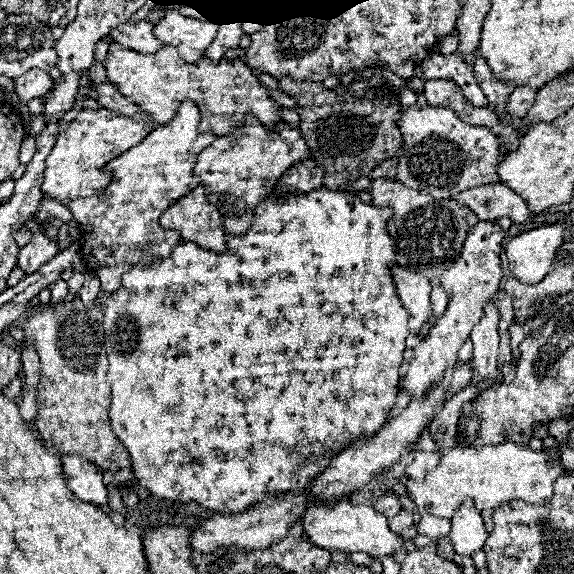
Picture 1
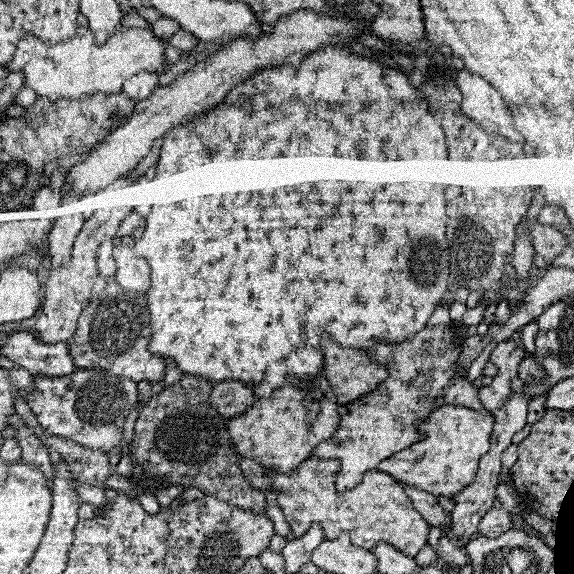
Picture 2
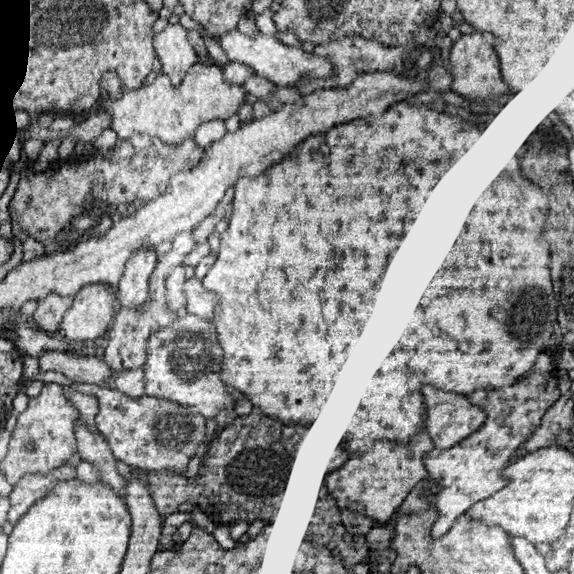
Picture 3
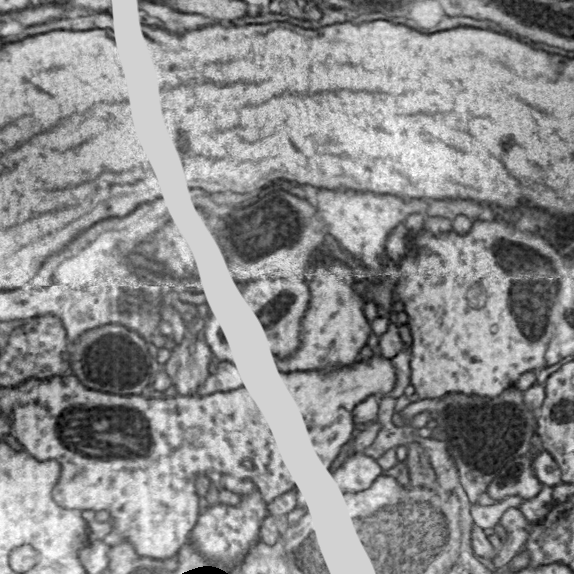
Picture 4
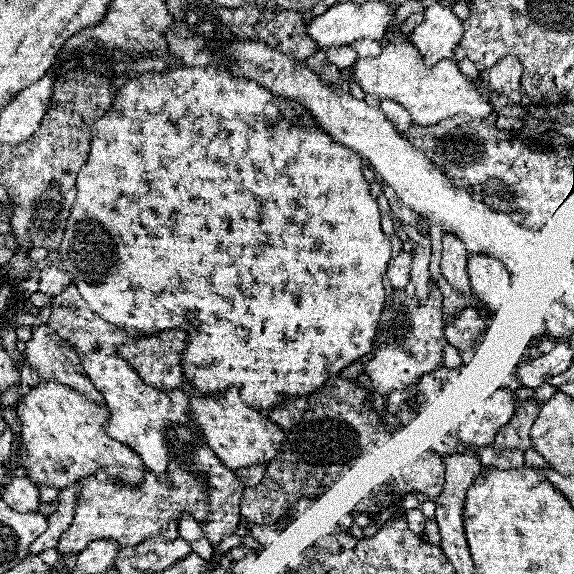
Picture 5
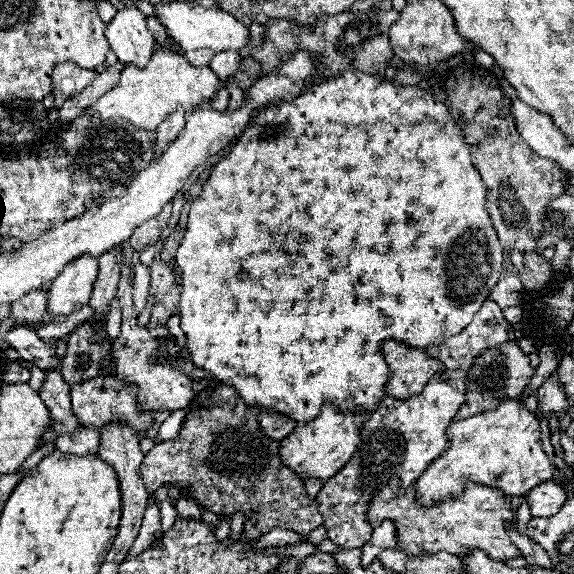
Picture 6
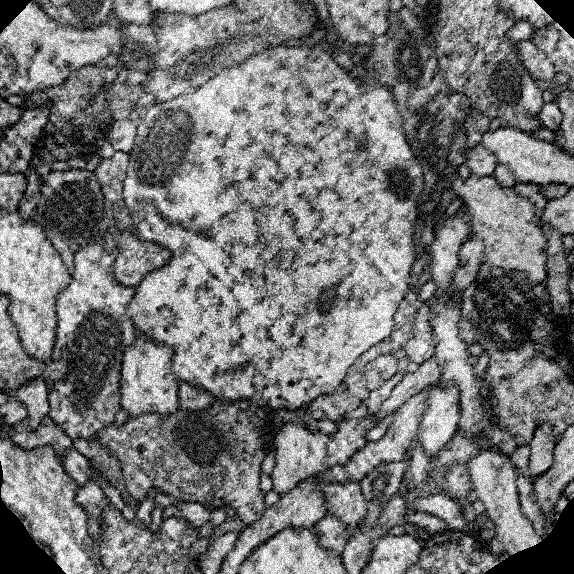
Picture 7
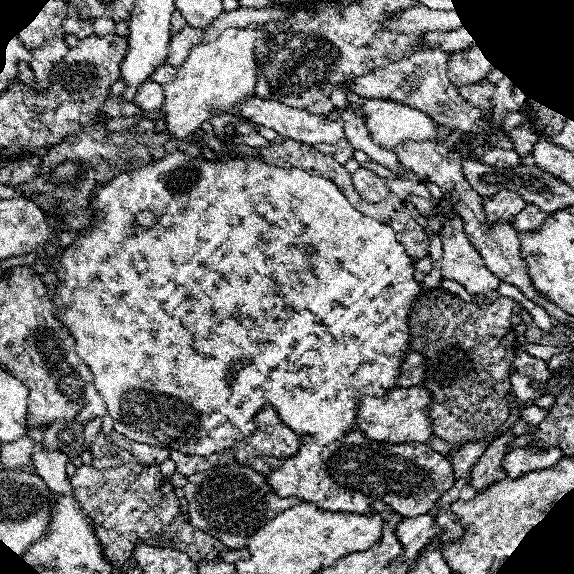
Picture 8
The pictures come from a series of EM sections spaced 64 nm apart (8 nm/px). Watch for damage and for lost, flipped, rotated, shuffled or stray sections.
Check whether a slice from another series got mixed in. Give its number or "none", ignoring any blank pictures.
4

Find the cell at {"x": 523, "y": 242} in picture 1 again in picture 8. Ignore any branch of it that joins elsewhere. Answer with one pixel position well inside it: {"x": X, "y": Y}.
{"x": 389, "y": 123}

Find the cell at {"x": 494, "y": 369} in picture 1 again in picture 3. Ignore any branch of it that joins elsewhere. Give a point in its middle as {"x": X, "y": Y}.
{"x": 133, "y": 287}

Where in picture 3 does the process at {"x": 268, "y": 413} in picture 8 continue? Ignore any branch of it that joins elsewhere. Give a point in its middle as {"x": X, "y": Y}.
{"x": 449, "y": 419}

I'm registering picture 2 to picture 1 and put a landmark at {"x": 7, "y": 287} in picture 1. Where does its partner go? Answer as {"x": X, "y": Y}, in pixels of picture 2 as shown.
{"x": 541, "y": 319}

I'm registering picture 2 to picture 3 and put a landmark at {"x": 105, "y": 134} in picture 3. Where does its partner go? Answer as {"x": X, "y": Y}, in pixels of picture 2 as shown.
{"x": 25, "y": 92}

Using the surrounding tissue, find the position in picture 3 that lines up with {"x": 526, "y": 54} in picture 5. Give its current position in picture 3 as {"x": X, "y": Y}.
{"x": 94, "y": 69}

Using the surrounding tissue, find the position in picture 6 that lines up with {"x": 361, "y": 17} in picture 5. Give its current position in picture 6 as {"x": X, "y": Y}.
{"x": 203, "y": 25}

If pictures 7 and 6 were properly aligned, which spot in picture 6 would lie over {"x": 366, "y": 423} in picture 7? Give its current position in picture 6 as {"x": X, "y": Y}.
{"x": 130, "y": 330}

